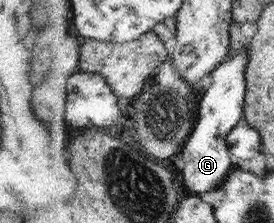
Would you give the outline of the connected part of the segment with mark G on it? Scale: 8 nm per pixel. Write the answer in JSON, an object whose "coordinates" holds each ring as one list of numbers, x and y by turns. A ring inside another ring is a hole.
{"coordinates":[[249,47,242,48,233,58,223,62,211,76,205,93,199,96,197,122,191,133,187,146,178,156,183,170,181,186,188,193,203,194,213,192,223,186,225,180,235,170,233,154,229,150,228,136,245,116,245,98,247,98,247,64,249,64]]}

